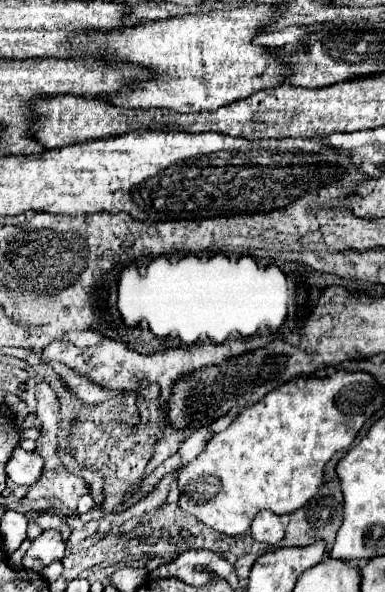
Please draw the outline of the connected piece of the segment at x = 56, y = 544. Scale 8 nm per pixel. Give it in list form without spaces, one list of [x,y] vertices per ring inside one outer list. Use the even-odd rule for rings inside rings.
[[[47,530],[33,540],[29,552],[23,558],[23,566],[41,572],[47,564],[61,560],[65,554],[65,542],[57,530]]]

